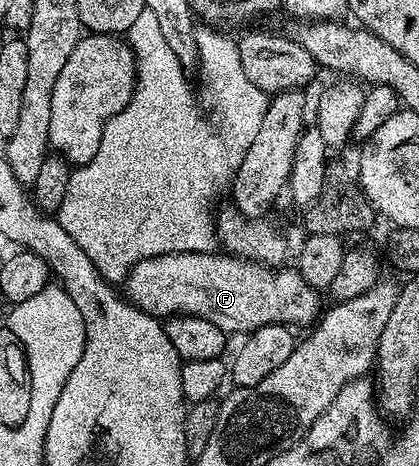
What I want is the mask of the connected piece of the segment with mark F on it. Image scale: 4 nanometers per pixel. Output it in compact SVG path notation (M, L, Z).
M182 252L180 254L165 254L164 256L152 256L148 260L140 260L135 266L129 267L128 273L130 275L126 278L126 290L124 289L125 297L128 299L131 306L140 307L145 314L150 314L159 320L173 318L175 316L196 316L204 320L212 320L212 324L216 324L216 328L225 330L227 335L234 336L234 334L242 334L241 336L249 335L251 331L262 328L264 325L270 325L273 322L285 323L291 328L298 328L298 326L309 327L311 323L319 317L320 309L318 310L318 294L319 291L315 287L310 286L304 280L302 273L296 268L278 268L271 269L271 267L263 266L260 262L252 262L245 258L236 258L233 254L225 252L211 252L208 254L201 254L200 252Z

